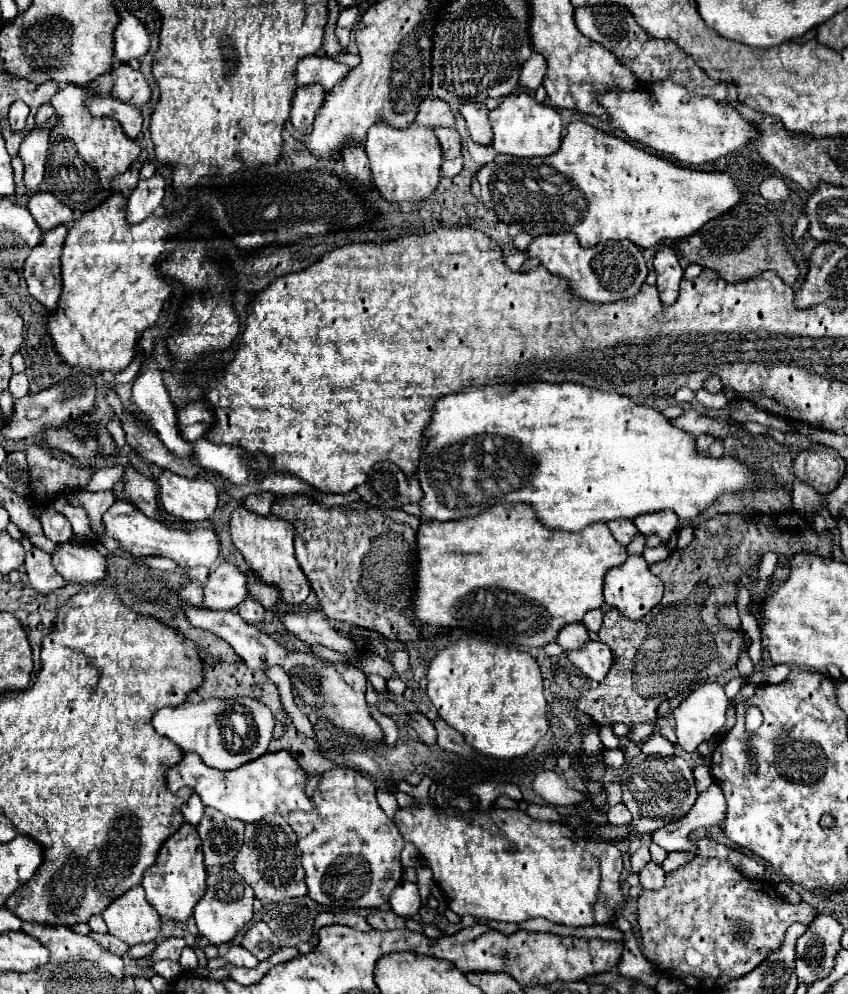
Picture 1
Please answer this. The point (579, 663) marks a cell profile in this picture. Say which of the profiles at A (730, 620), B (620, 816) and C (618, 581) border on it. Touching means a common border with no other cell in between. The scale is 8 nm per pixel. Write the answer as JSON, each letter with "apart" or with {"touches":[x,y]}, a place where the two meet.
{"A":"apart","B":"apart","C":"apart"}

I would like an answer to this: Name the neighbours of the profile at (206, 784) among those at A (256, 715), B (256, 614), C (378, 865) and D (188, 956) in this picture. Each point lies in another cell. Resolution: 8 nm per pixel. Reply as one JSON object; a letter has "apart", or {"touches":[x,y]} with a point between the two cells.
{"A":{"touches":[219,768]},"B":"apart","C":{"touches":[304,810]},"D":"apart"}

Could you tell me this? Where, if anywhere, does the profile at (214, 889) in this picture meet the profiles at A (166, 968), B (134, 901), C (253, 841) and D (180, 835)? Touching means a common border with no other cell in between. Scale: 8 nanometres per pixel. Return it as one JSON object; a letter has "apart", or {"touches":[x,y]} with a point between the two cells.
{"A":"apart","B":"apart","C":{"touches":[244,880]},"D":{"touches":[202,895]}}

